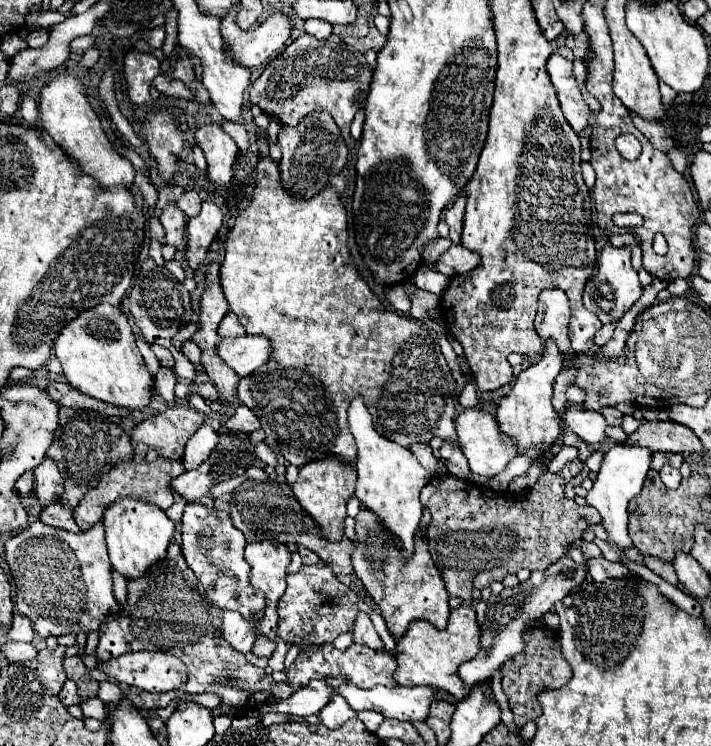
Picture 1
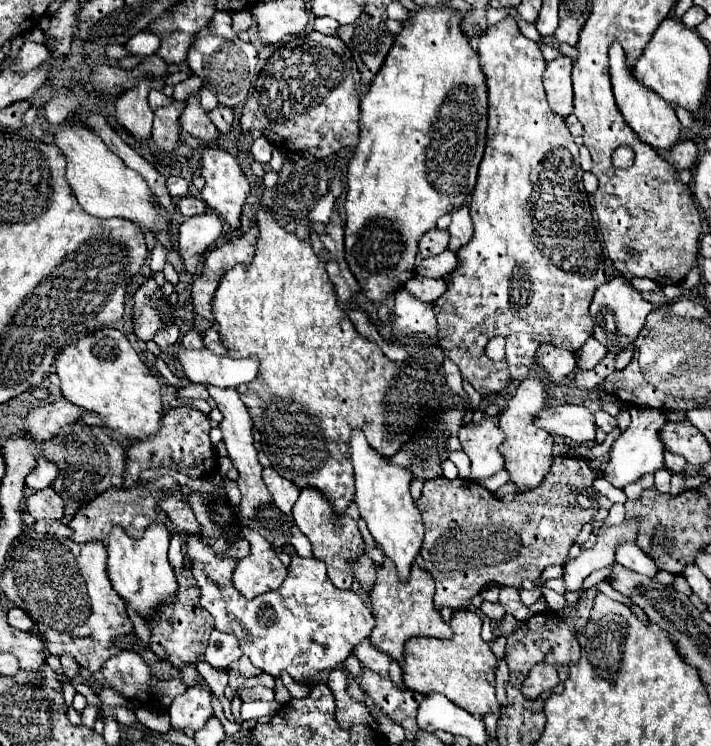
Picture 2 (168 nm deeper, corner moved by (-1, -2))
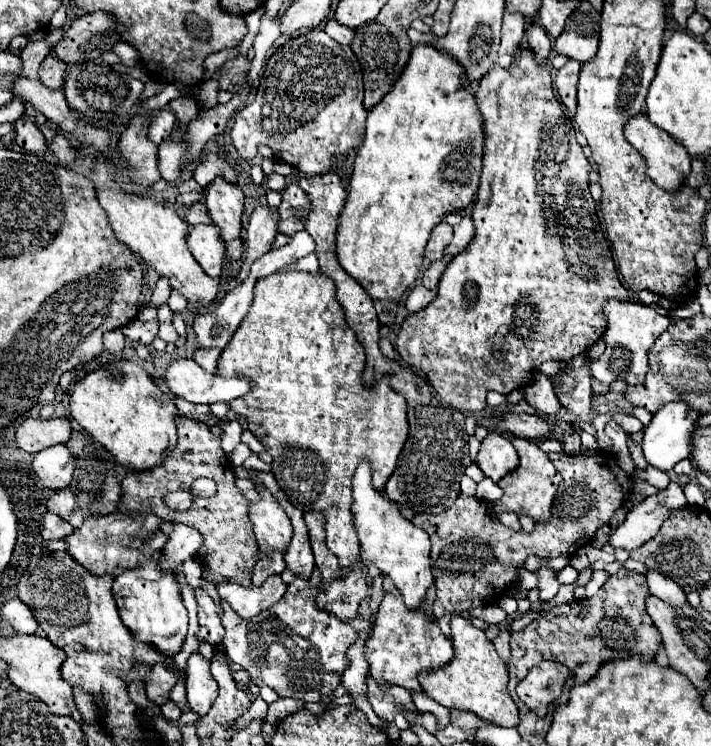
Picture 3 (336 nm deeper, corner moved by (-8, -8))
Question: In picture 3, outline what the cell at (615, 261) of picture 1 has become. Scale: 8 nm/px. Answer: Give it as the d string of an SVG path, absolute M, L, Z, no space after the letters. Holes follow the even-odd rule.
M609 299L603 305L603 313L607 319L607 329L603 333L605 341L605 353L599 357L599 361L591 363L591 373L601 383L613 383L615 379L627 381L627 385L643 383L645 373L649 369L647 363L647 351L655 343L655 339L667 329L669 317L659 315L655 307L643 305L639 301L617 301Z

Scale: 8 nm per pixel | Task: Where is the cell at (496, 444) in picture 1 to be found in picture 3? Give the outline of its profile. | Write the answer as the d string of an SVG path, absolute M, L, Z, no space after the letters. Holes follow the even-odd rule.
M489 431L477 453L477 465L485 473L485 477L497 483L505 473L515 469L517 463L519 463L519 455L511 445L509 437L497 431Z

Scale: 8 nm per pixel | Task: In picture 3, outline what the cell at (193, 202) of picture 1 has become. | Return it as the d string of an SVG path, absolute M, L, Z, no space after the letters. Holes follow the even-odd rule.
M193 203L193 205L189 207L187 223L189 223L189 225L199 225L199 223L209 225L209 223L211 223L211 219L209 219L209 211L207 211L205 203Z

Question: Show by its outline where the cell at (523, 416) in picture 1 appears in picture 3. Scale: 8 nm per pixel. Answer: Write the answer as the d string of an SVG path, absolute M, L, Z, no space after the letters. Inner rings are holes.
M511 437L511 443L519 453L519 465L499 481L499 487L503 487L505 493L499 501L493 503L493 509L495 509L495 513L515 511L517 515L521 511L525 511L535 521L547 521L551 517L551 505L553 505L555 493L557 493L557 485L563 481L563 477L555 471L553 463L549 461L549 455L543 453L535 441Z

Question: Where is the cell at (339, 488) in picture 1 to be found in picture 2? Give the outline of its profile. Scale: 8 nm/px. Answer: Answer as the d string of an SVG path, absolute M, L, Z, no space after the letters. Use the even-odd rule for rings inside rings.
M302 489L298 501L294 503L294 521L298 529L310 539L314 557L324 561L328 567L328 577L338 589L350 589L354 583L354 573L350 571L350 563L354 563L360 555L364 555L364 541L358 531L358 507L350 503L350 507L344 511L342 519L334 519L334 511L328 507L326 499L318 495L314 489Z

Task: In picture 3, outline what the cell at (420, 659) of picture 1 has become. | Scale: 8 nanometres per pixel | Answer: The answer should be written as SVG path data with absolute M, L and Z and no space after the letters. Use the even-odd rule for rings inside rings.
M453 616L451 630L455 651L453 661L443 667L419 673L419 685L423 693L427 693L443 707L471 711L487 723L499 727L515 727L519 723L517 705L507 693L507 667L499 659L493 643L467 617Z

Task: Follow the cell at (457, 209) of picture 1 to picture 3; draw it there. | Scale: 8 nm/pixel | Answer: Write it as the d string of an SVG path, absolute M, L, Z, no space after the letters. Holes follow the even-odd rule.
M463 217L461 223L455 225L453 229L455 229L455 233L453 233L453 239L451 239L451 243L447 245L445 253L449 253L449 255L459 255L461 251L467 249L467 245L469 245L469 243L473 241L473 237L475 237L473 219L471 219L471 217Z

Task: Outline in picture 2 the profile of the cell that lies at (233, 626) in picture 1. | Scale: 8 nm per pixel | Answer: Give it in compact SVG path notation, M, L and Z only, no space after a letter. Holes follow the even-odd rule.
M214 629L210 635L210 643L204 651L206 663L210 663L218 671L226 671L230 663L240 657L242 657L242 651L238 651L238 641L234 639L234 635L226 635Z

